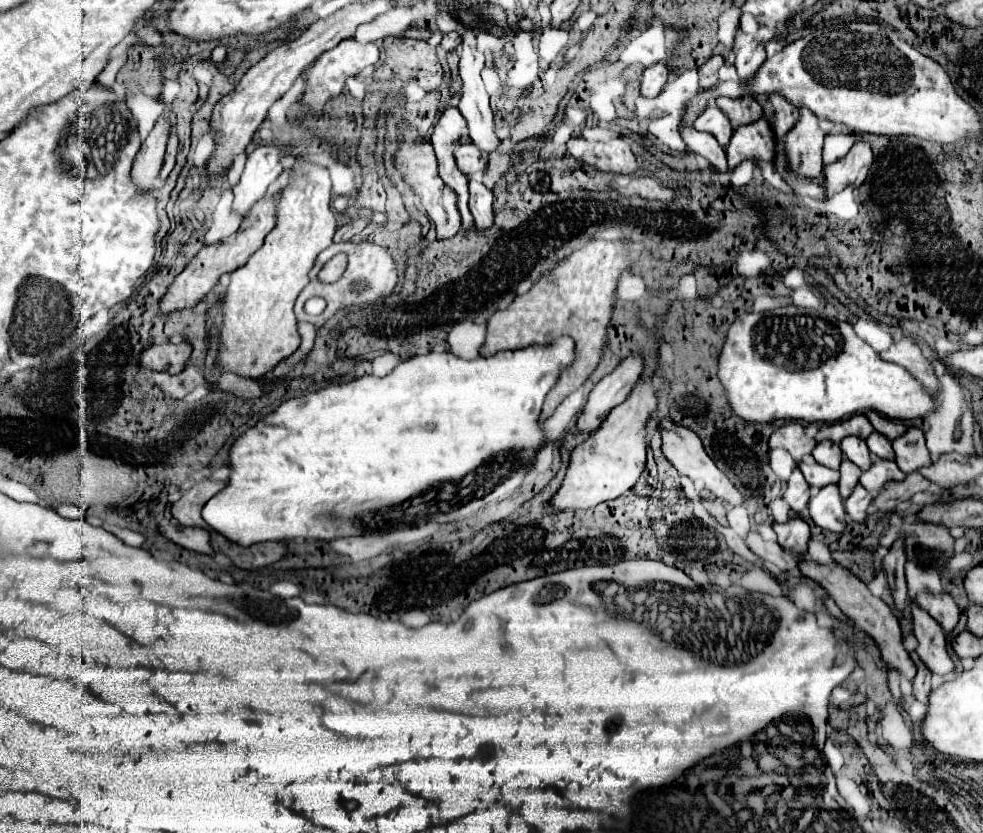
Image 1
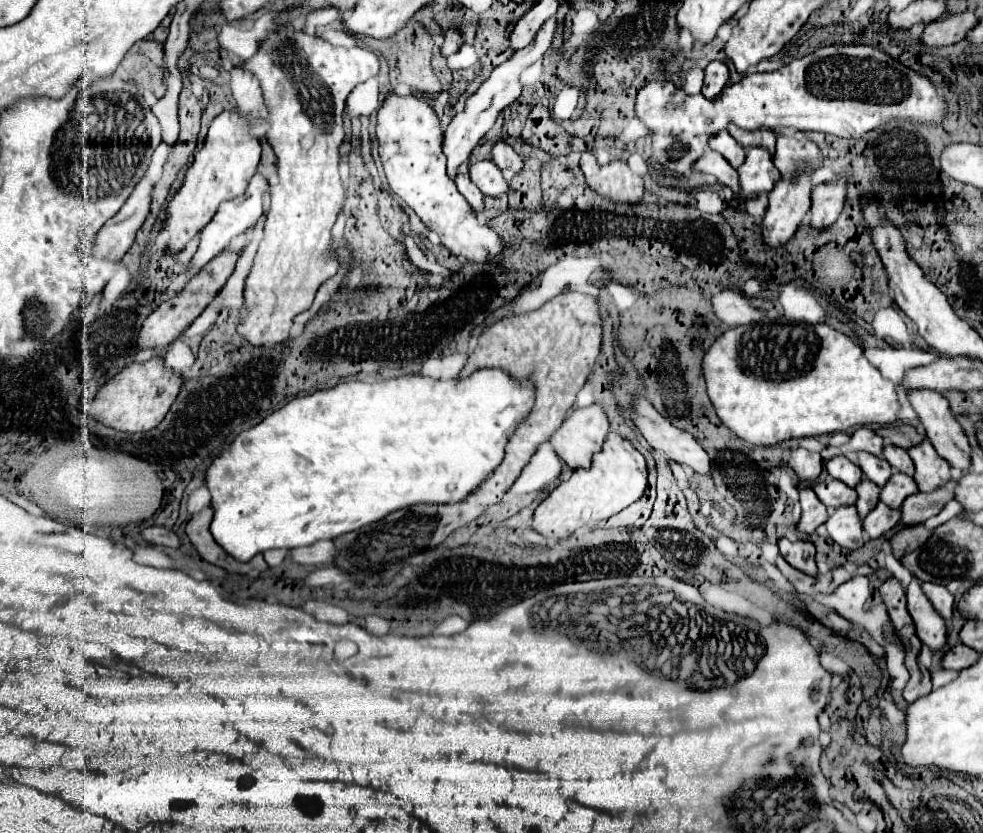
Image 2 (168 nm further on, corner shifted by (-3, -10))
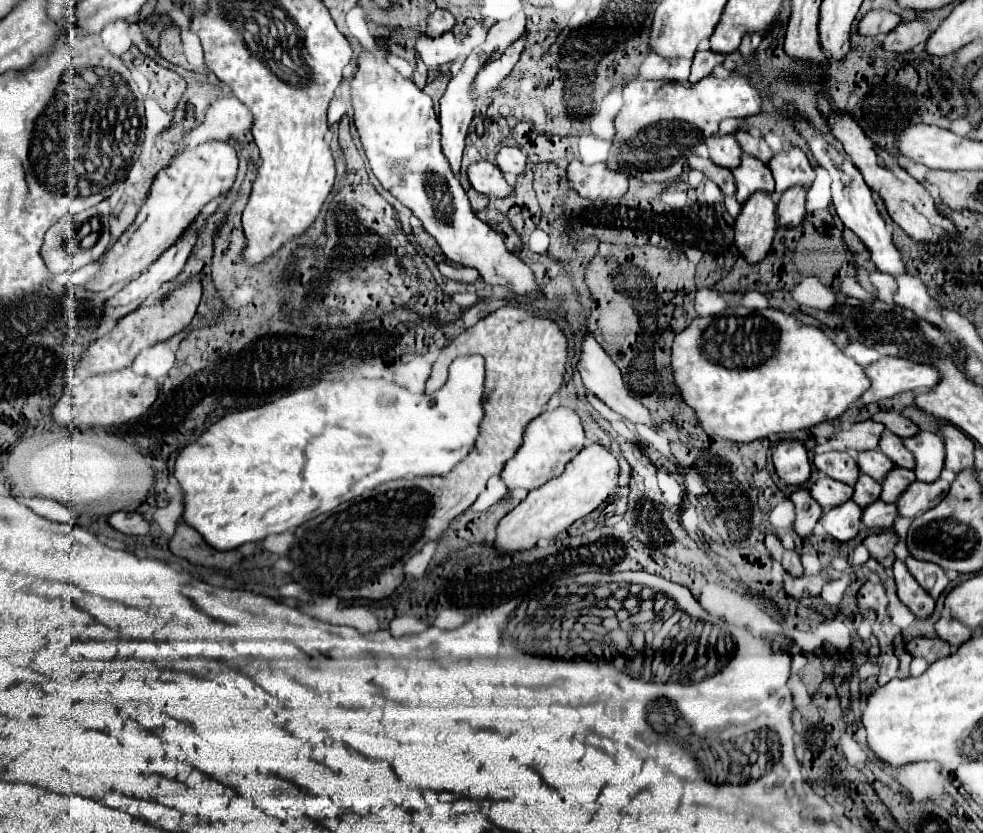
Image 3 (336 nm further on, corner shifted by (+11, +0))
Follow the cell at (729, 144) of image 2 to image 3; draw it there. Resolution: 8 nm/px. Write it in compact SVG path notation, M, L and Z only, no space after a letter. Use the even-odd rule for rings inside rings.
M711 135L711 137L705 137L705 145L709 149L709 157L721 167L733 169L733 167L737 167L737 161L741 161L743 151L737 145L733 135L723 135L723 137Z

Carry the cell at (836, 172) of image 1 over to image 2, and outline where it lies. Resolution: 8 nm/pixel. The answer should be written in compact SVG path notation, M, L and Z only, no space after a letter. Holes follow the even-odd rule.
M839 179L835 183L821 183L811 193L811 219L813 229L823 229L835 223L845 203L847 181Z

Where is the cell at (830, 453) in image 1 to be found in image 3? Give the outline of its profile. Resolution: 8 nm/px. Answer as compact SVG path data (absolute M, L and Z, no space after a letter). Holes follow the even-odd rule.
M831 451L831 453L823 453L823 455L815 455L813 463L823 475L837 479L841 483L847 483L847 485L853 485L859 477L857 463L849 453Z

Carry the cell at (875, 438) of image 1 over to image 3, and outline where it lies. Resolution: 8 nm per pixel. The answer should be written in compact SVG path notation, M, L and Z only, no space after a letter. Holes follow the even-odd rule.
M887 429L881 435L879 441L879 449L897 465L897 467L905 467L905 469L913 469L913 455L903 447L901 439L895 437L895 433L889 433Z

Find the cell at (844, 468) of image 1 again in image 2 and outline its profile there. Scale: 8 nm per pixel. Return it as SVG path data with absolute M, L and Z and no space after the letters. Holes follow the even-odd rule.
M867 477L861 479L861 483L855 487L855 491L859 493L859 499L855 503L859 517L865 519L867 513L871 513L871 509L875 509L875 503L879 503L879 487L875 483L871 483Z

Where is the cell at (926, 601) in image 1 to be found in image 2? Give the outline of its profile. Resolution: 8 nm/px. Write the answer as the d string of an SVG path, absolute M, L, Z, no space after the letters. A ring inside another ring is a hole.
M923 583L921 587L923 587L923 593L931 599L933 607L939 611L939 615L949 621L953 613L953 595L947 591L947 587L937 583Z

